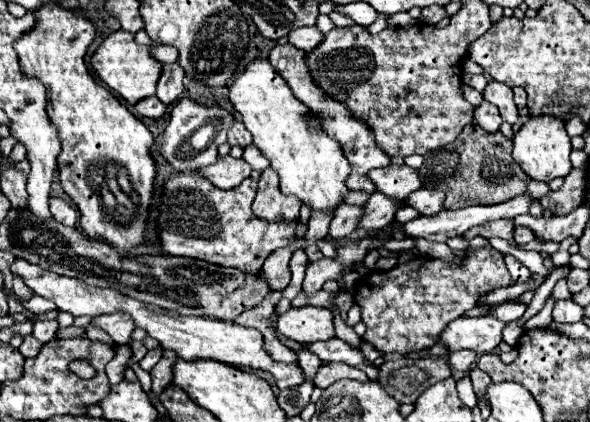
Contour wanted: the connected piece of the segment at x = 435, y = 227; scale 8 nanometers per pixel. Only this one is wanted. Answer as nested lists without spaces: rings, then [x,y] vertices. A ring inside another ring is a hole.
[[[522,194],[522,196],[516,196],[508,202],[500,202],[500,204],[492,204],[492,206],[468,206],[468,208],[460,208],[460,210],[442,210],[436,216],[420,216],[420,218],[408,222],[408,224],[402,224],[402,230],[404,230],[406,236],[412,236],[412,238],[424,238],[424,240],[430,240],[430,242],[446,242],[448,238],[462,236],[472,226],[490,222],[490,220],[514,218],[518,214],[526,214],[530,202],[532,202],[532,198]]]

